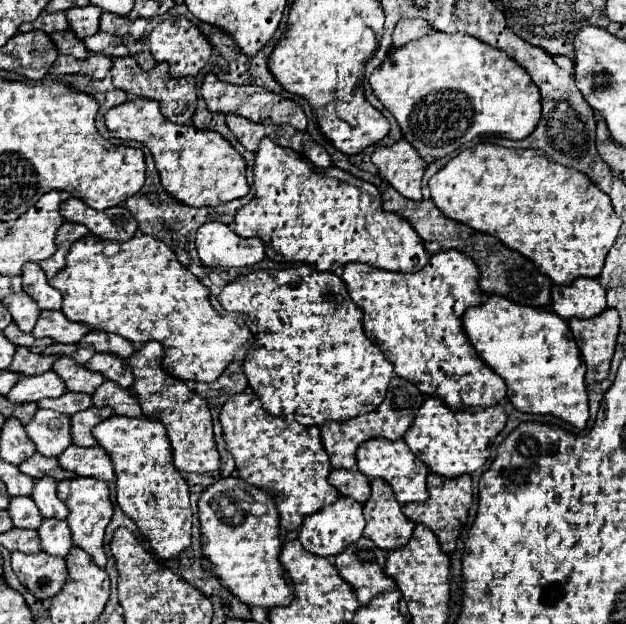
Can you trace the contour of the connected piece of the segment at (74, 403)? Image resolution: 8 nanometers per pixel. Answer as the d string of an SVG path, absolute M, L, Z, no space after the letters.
M71 392L71 394L63 394L59 398L43 398L37 402L37 406L73 416L91 406L91 396L83 396L83 392L75 392L75 394Z

